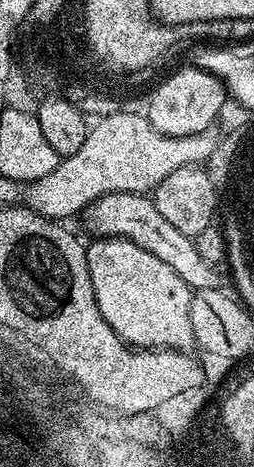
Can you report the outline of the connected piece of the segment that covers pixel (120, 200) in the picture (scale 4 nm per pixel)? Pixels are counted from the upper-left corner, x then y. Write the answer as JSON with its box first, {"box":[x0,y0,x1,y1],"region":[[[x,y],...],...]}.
{"box":[82,193,221,291],"region":[[[107,193],[92,202],[82,213],[84,225],[93,238],[124,237],[127,241],[138,243],[152,255],[158,255],[162,263],[167,263],[178,271],[178,275],[195,291],[202,288],[217,288],[221,284],[216,274],[217,266],[202,259],[195,240],[178,231],[169,220],[164,219],[151,196],[142,193]]]}

